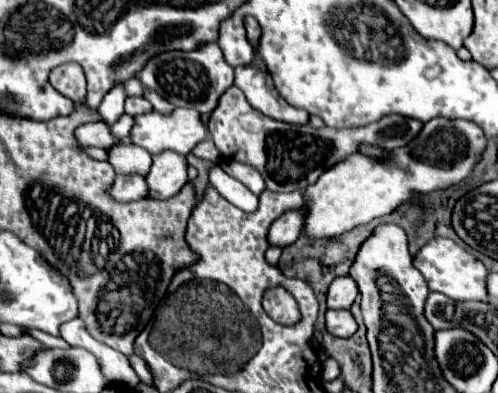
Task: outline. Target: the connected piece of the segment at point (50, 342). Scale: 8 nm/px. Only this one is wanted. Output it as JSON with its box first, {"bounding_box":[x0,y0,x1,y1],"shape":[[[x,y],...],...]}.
{"bounding_box":[26,330,68,348],"shape":[[[26,330],[28,336],[38,338],[40,344],[44,344],[46,348],[68,348],[68,342],[64,342],[60,336],[52,336],[52,334],[44,334],[38,330]]]}

